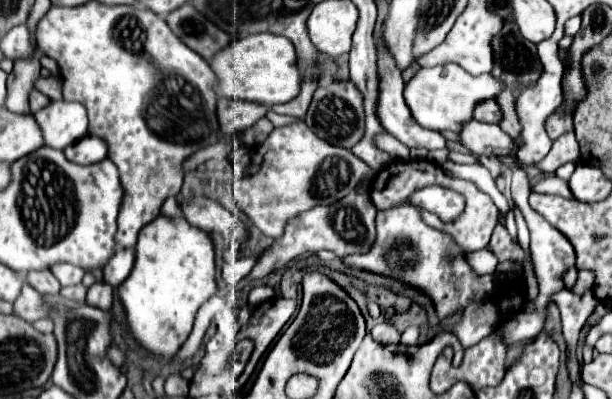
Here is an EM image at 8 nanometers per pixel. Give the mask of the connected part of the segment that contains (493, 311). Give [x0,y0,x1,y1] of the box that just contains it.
[454,301,500,349]

